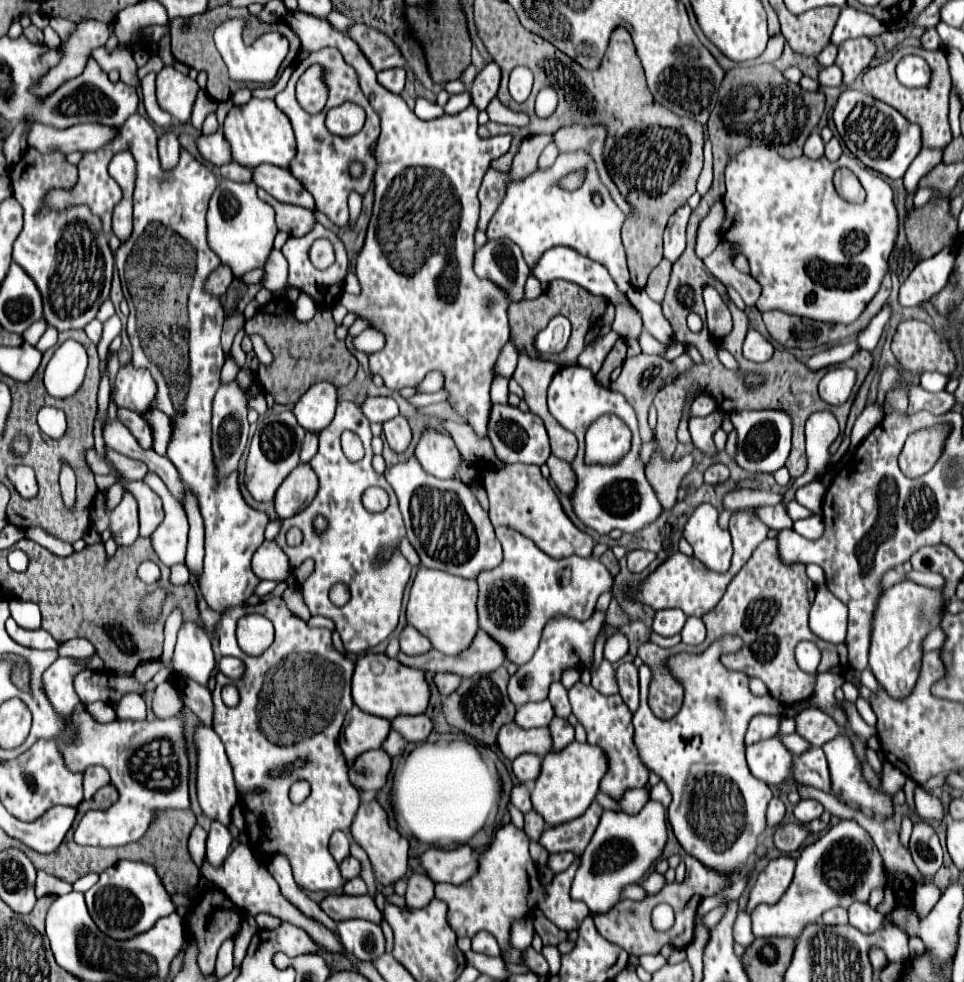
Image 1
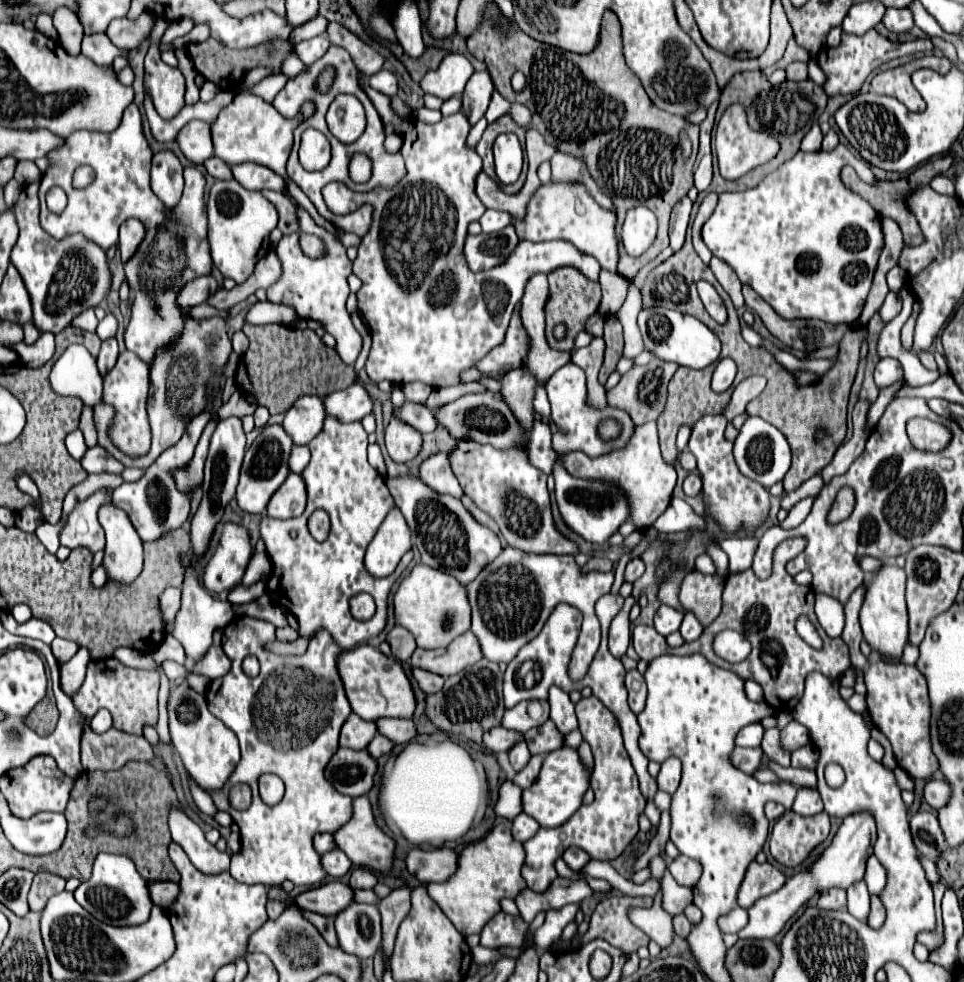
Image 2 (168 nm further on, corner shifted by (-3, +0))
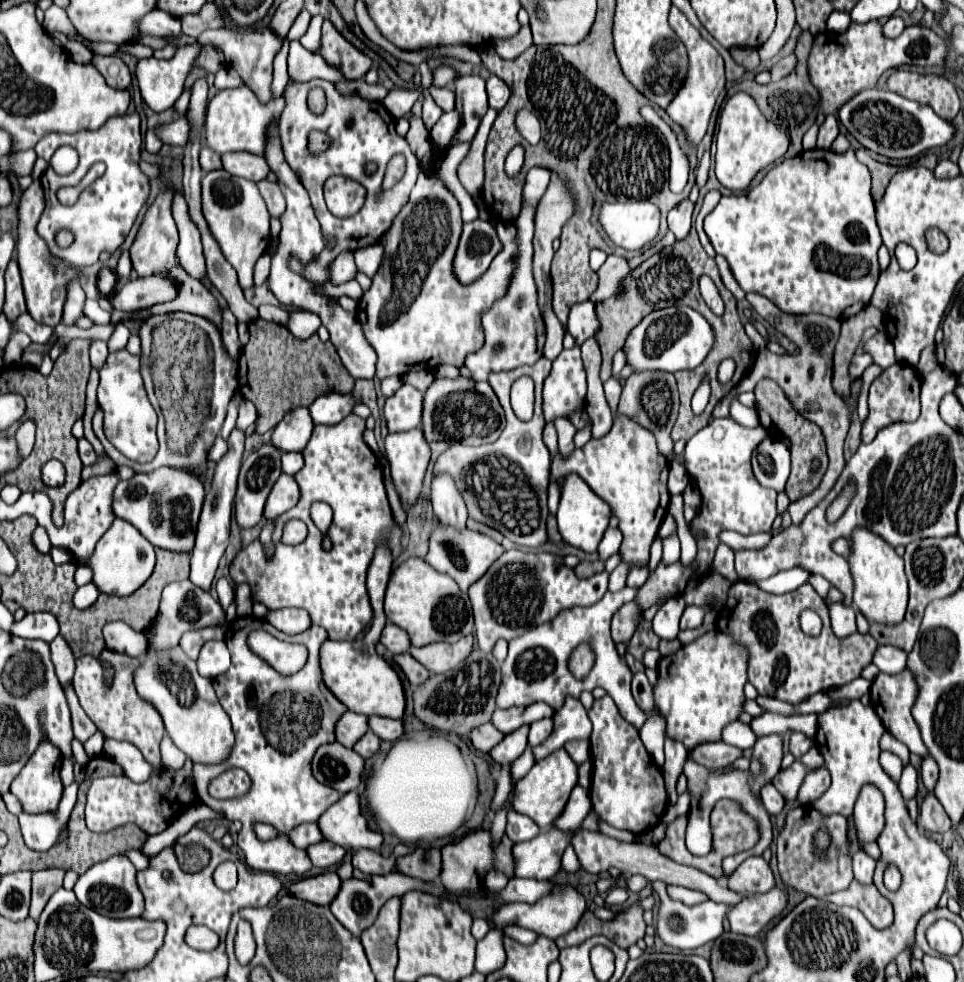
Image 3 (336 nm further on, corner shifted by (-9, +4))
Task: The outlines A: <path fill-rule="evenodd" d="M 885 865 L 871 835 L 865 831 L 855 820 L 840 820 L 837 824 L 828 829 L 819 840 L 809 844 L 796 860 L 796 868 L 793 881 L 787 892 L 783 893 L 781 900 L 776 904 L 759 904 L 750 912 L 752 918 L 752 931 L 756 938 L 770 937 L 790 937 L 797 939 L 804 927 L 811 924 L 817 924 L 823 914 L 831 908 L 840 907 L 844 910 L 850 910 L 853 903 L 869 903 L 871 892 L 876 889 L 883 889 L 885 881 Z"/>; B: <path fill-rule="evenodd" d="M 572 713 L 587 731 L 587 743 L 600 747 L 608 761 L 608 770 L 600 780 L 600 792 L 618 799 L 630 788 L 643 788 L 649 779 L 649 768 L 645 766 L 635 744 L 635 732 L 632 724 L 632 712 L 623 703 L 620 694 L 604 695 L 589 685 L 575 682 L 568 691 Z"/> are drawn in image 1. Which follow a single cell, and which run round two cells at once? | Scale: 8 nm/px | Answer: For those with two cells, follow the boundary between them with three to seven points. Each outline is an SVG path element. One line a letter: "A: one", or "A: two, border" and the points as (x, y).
A: one
B: one

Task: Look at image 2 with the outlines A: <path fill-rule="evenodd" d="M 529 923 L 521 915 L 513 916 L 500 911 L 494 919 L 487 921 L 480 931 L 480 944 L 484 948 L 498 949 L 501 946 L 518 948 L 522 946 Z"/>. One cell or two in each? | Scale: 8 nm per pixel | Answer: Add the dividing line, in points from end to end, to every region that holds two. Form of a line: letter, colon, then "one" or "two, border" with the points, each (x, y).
A: one

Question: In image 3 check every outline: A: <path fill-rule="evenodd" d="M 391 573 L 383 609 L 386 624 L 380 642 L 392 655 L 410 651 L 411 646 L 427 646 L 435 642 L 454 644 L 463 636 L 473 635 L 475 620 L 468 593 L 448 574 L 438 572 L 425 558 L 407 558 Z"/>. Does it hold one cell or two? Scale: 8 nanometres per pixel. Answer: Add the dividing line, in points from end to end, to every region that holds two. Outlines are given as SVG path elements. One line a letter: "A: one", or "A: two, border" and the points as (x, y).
A: two, border (387, 621), (392, 621), (401, 627), (408, 634), (411, 645)

